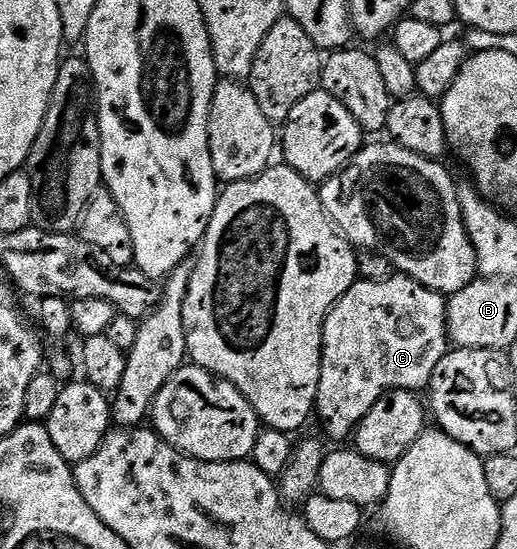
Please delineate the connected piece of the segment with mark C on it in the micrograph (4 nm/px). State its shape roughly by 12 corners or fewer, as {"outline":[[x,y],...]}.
{"outline":[[358,280],[324,321],[315,417],[340,444],[450,349],[445,295]]}

